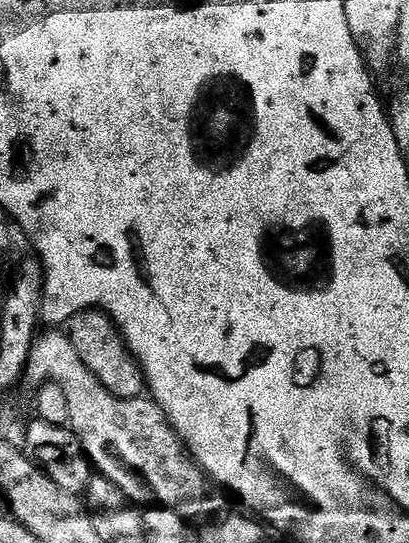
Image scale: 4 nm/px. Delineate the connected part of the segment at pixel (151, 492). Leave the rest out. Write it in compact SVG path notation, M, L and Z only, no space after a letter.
M47 328L36 337L33 348L29 352L25 382L28 382L32 388L44 386L46 382L61 384L65 397L69 400L69 429L77 436L77 440L81 440L81 448L85 448L92 467L102 477L113 480L113 484L117 484L117 488L121 488L121 492L125 492L125 496L132 503L154 504L159 508L175 510L188 520L194 520L207 513L215 516L222 511L219 509L223 506L224 495L196 464L187 450L187 445L179 439L177 432L169 424L165 412L157 405L154 398L113 396L113 392L109 392L109 388L105 388L105 384L101 384L97 376L93 376L93 372L85 368L85 364L81 364L81 356L77 356L77 348L73 348L73 344L62 329Z

